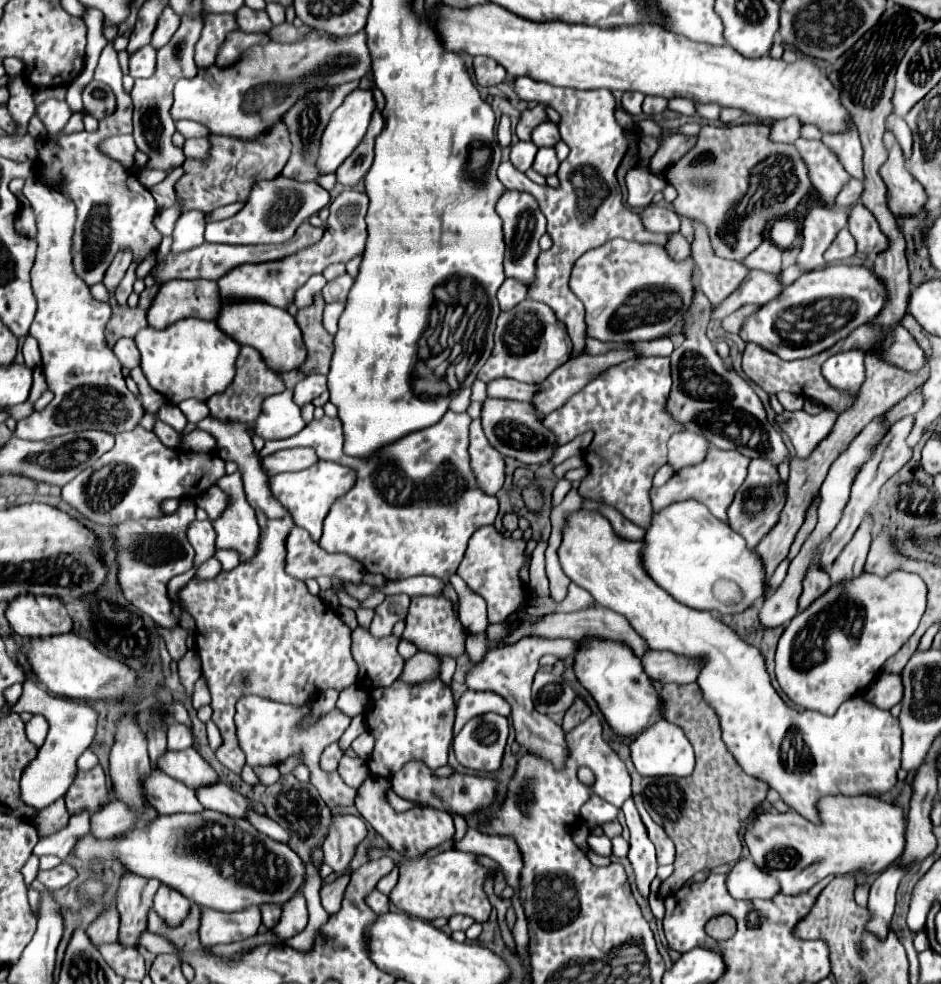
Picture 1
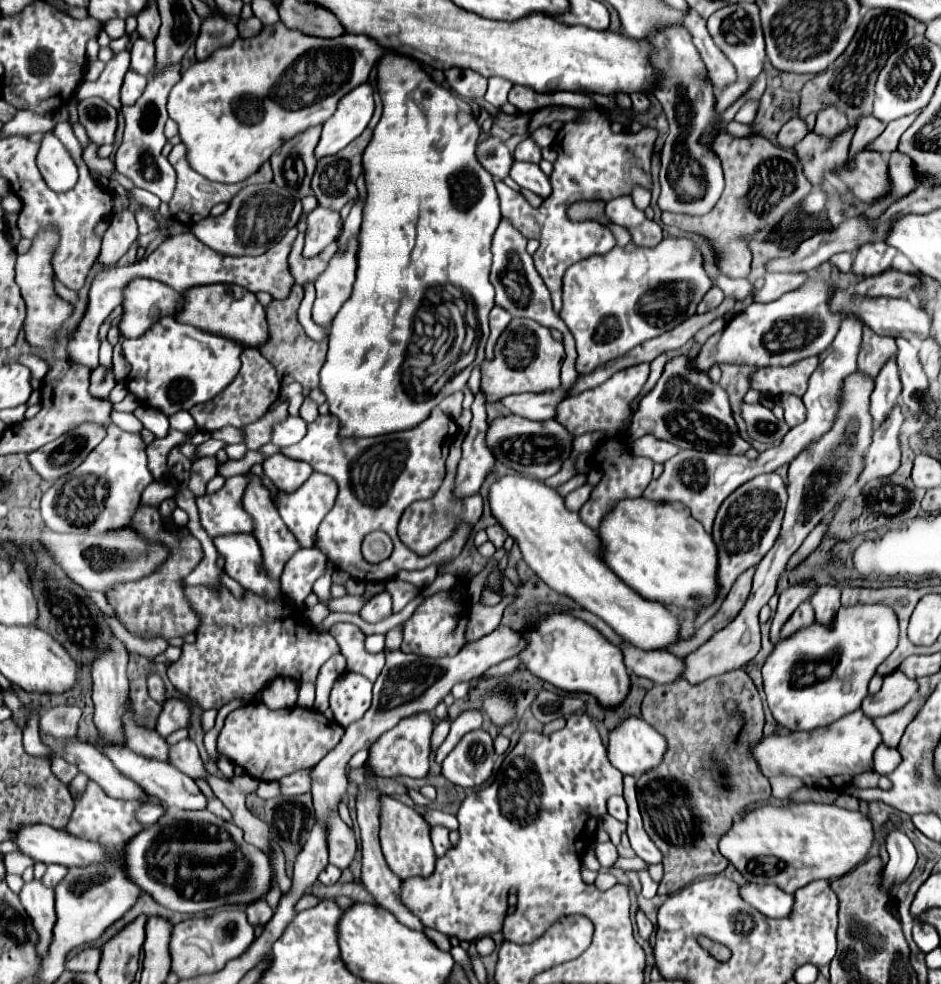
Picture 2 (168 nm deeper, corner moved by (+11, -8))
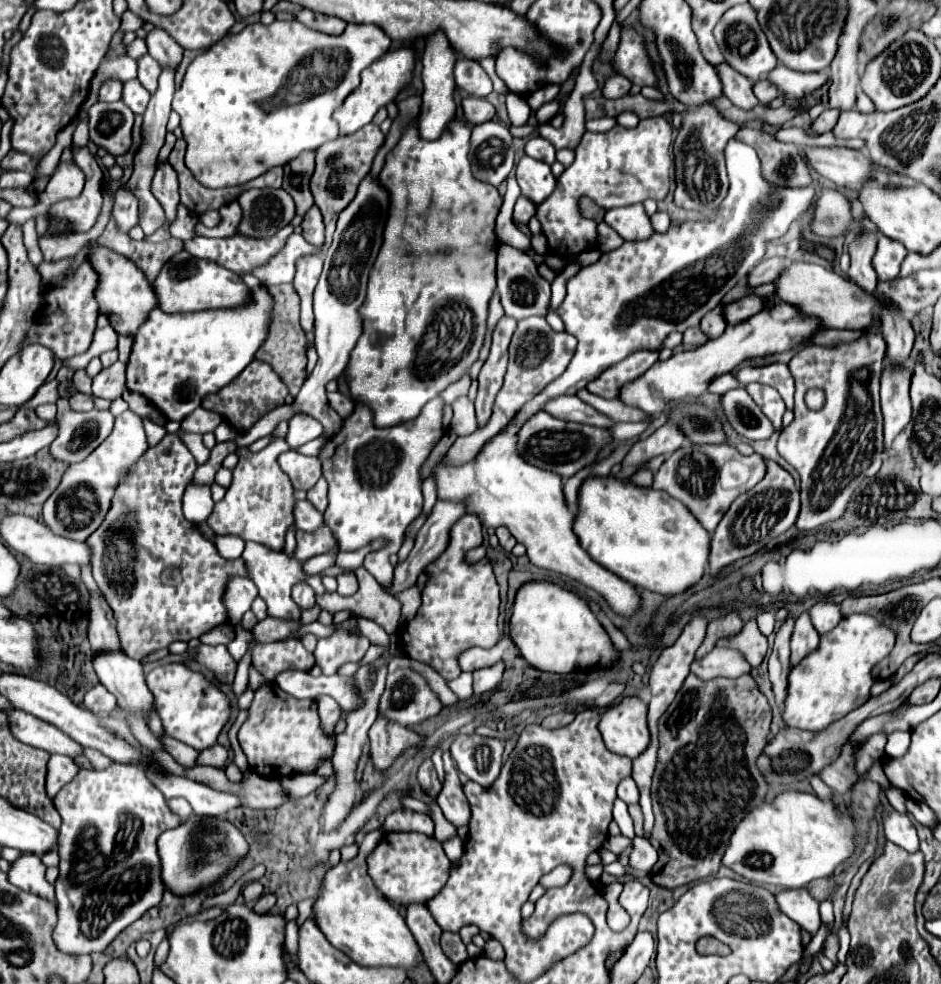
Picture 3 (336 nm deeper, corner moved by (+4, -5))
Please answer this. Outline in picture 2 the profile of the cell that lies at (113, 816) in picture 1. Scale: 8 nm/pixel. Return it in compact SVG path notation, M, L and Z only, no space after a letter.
M162 802L160 804L142 804L142 808L136 812L136 816L142 824L150 826L150 824L156 824L164 816L164 812L166 812L166 806Z

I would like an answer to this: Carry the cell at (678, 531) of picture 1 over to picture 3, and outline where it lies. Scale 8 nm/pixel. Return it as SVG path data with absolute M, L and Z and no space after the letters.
M587 477L579 489L579 513L573 529L581 547L605 569L627 583L661 595L691 589L705 573L711 535L693 513L669 493L631 485L629 479Z

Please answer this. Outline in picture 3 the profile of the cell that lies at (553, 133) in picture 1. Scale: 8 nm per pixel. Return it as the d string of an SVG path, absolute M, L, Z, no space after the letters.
M531 137L527 143L525 143L525 153L533 159L539 159L539 161L545 161L545 163L553 163L555 161L555 147L543 139L543 137Z

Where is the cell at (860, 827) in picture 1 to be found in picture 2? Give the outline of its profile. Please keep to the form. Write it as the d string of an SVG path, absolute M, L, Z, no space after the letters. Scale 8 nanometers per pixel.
M790 802L784 806L760 806L748 814L744 814L740 820L732 824L726 836L720 840L720 852L736 870L754 884L776 884L784 892L796 892L804 884L818 880L818 878L840 878L846 872L850 872L856 864L860 864L872 846L874 832L870 820L862 812L850 812L844 808L838 808L836 804L816 804L816 802Z

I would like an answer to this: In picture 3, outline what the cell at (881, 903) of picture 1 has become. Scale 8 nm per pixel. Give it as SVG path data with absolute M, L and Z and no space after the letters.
M885 805L883 827L885 827L885 837L891 843L899 845L907 853L919 851L919 837L917 837L915 825L907 813L897 813L891 805Z

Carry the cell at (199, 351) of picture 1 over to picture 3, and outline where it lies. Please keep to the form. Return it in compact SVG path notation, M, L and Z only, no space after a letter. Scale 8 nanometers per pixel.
M255 287L253 301L239 309L215 309L197 313L165 313L153 309L149 321L141 325L135 335L133 351L127 365L127 389L147 397L169 421L181 421L193 413L205 395L217 393L229 385L255 357L257 349L265 341L269 317L271 317L271 297L265 287Z

